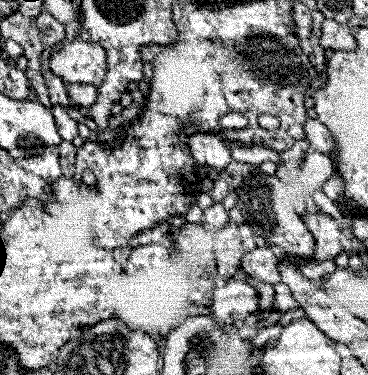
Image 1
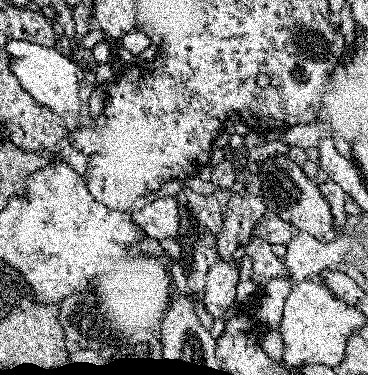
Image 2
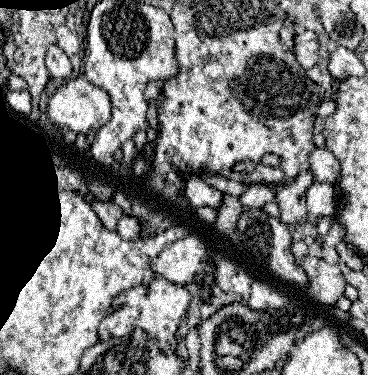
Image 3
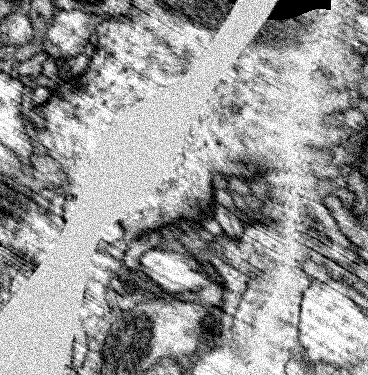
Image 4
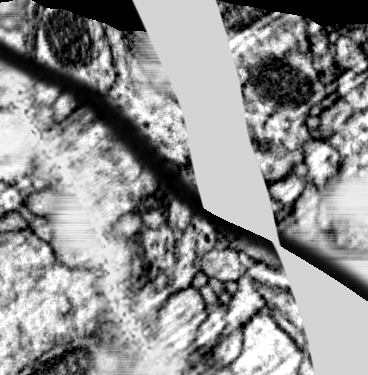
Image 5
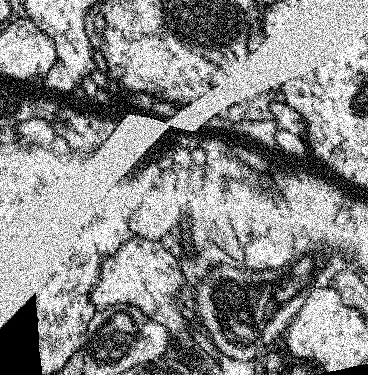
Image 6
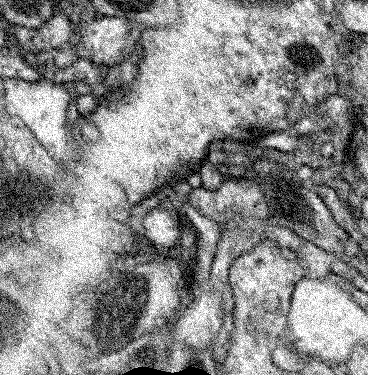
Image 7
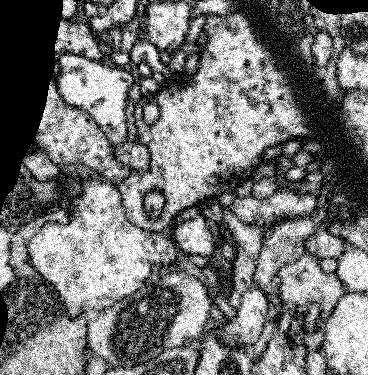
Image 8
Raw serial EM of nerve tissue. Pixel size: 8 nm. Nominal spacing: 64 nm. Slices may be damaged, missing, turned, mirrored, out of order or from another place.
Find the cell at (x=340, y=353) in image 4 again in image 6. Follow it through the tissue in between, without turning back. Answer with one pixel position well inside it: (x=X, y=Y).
(x=323, y=330)

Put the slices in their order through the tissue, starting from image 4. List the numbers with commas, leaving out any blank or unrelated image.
4, 7, 8, 2, 5, 1, 3, 6

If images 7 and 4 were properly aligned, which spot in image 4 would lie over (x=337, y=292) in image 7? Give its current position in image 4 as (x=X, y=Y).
(x=338, y=298)

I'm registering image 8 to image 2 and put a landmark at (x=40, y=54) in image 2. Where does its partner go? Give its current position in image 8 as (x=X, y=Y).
(x=82, y=67)

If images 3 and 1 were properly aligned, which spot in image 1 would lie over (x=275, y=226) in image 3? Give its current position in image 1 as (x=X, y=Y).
(x=272, y=183)

